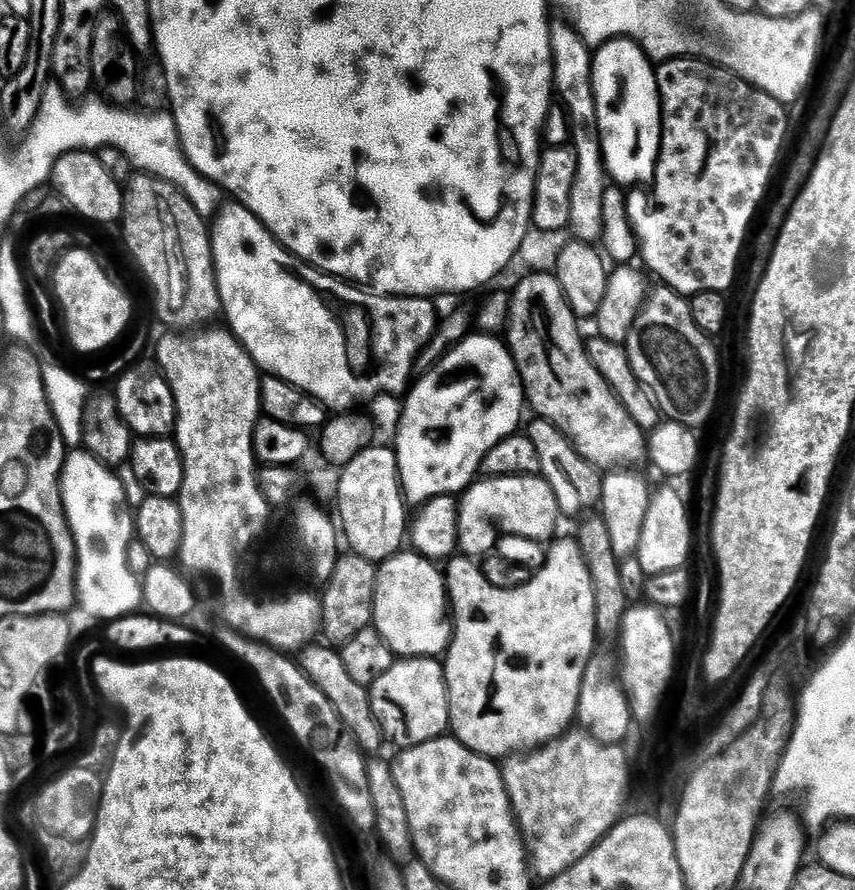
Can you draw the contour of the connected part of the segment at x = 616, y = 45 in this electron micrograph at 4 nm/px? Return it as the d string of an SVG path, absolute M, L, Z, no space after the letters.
M611 40L595 49L592 58L592 85L604 171L613 185L625 190L636 188L639 184L651 185L656 179L660 139L664 133L656 73L653 61L632 40Z

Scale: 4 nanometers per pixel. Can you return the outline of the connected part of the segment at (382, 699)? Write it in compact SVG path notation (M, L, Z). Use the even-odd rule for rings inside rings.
M426 656L397 659L390 670L372 684L370 702L385 741L389 745L397 744L397 749L422 746L422 742L436 740L449 731L448 687L439 659Z

